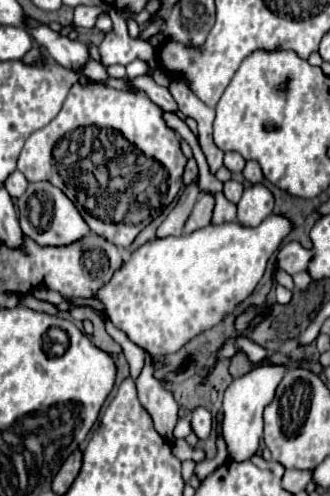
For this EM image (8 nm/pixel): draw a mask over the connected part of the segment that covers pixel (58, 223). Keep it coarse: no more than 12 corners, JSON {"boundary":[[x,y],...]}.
{"boundary":[[48,181],[18,199],[20,227],[41,247],[90,233],[74,203]]}

